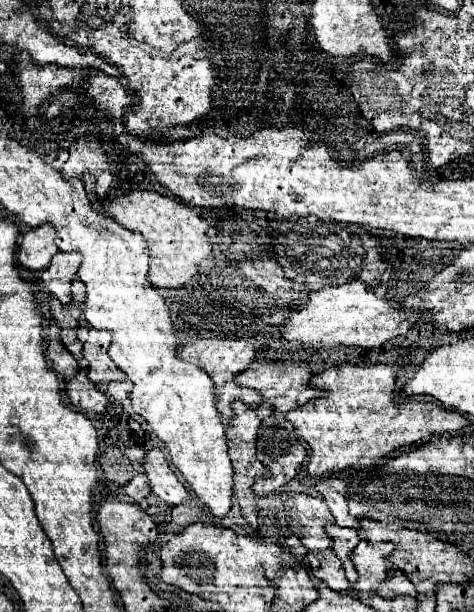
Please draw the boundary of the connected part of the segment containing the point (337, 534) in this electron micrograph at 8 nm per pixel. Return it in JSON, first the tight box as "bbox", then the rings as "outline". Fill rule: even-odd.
{"bbox":[326,524,360,584],"outline":[[[328,524],[326,526],[330,538],[334,540],[334,554],[342,560],[342,566],[346,570],[346,578],[356,584],[358,582],[358,570],[354,568],[354,562],[350,558],[354,546],[360,542],[360,536],[354,528],[342,528],[342,526],[336,526],[336,524]]]}

